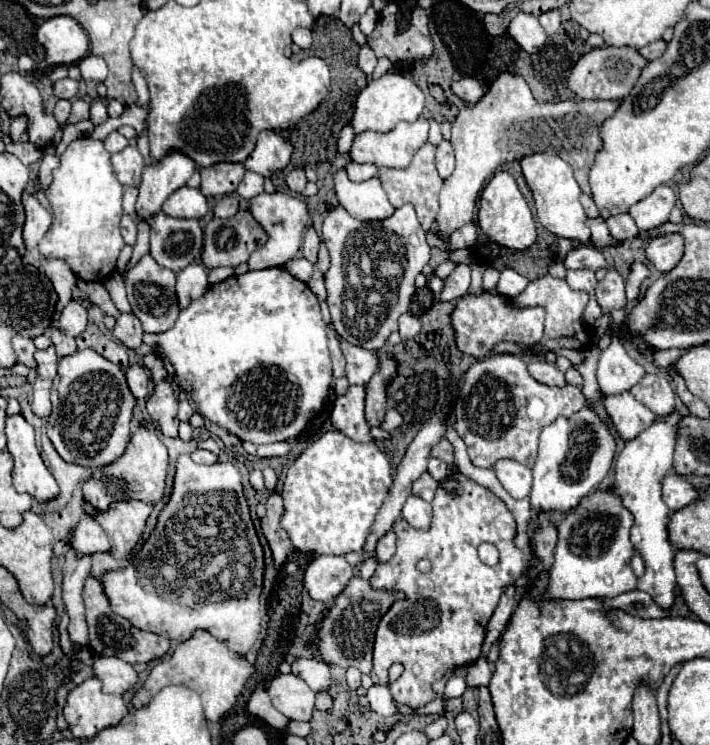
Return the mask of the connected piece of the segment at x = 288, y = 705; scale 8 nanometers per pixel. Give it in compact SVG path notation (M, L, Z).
M278 675L268 687L274 707L292 721L310 721L314 713L316 693L296 675Z

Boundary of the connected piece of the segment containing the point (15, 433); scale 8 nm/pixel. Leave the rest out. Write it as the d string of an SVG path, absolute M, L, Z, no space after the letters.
M22 415L6 419L8 451L14 457L14 487L20 493L30 493L38 501L48 501L58 495L58 485L44 465L34 441L34 427Z

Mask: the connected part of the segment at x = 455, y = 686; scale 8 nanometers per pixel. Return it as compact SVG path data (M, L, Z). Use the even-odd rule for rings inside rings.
M458 667L456 673L454 673L454 677L446 683L446 691L444 691L446 699L450 699L450 697L462 697L462 693L466 691L464 677L466 677L466 667Z

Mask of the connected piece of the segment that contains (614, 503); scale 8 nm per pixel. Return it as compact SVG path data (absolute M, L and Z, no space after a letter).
M596 489L584 497L576 509L564 513L558 521L556 561L552 565L550 585L544 599L612 599L634 591L638 577L632 571L630 561L638 551L630 541L632 525L634 517L622 505L622 499L614 489Z

